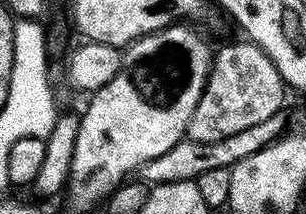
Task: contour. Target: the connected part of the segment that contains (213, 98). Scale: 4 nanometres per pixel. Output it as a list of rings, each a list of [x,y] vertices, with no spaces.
[[[248,39],[240,40],[234,45],[225,45],[216,50],[213,68],[209,70],[209,81],[199,99],[199,107],[195,107],[195,115],[191,122],[191,137],[194,141],[211,143],[215,139],[235,135],[235,131],[255,127],[255,123],[263,123],[263,119],[271,119],[271,115],[282,112],[281,104],[285,101],[285,93],[287,94],[285,80],[279,75],[275,63],[267,59],[267,55],[258,45],[254,45]]]

